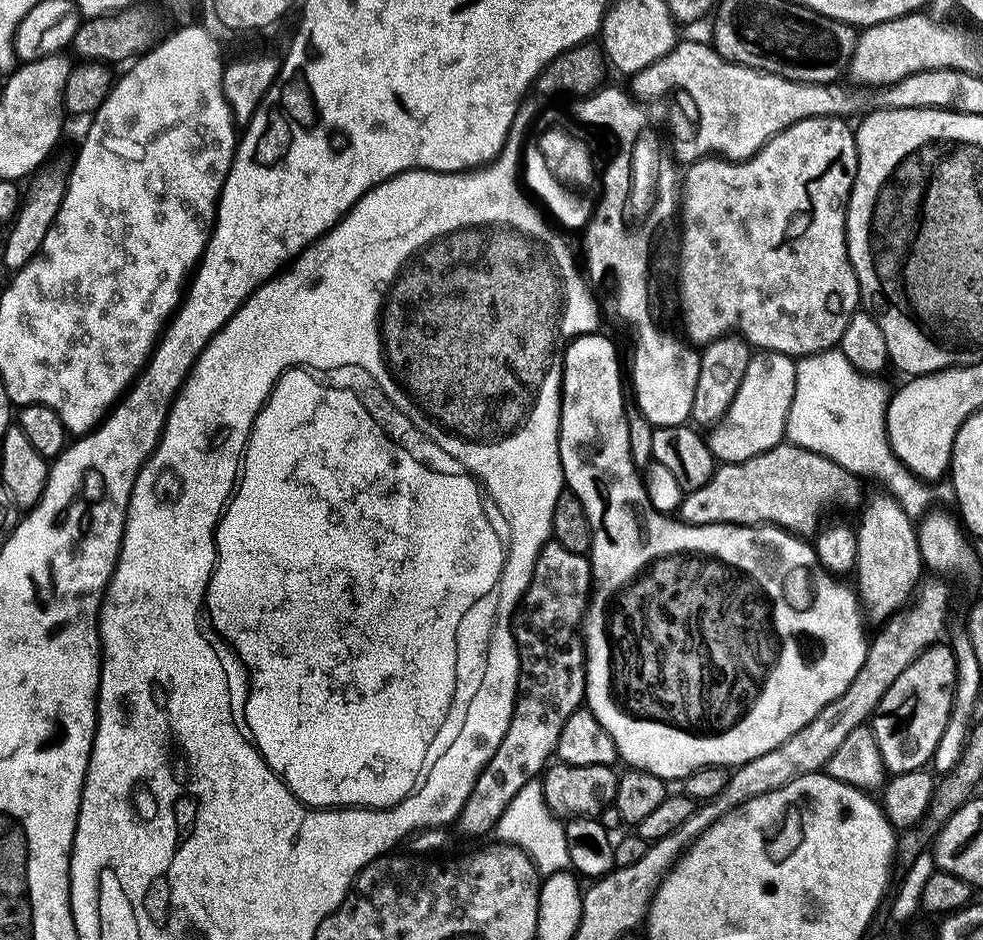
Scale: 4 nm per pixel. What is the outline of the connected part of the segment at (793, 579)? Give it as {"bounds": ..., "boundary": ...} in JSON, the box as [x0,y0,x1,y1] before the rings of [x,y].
{"bounds":[552,334,870,782],"boundary":[[[589,334],[586,336],[577,336],[564,350],[564,401],[560,403],[560,461],[564,467],[564,482],[567,490],[558,498],[558,506],[554,510],[554,526],[552,527],[552,531],[554,533],[555,543],[561,544],[566,550],[570,550],[579,556],[590,553],[590,559],[592,561],[592,598],[584,618],[584,627],[582,629],[582,635],[584,637],[584,669],[586,670],[584,698],[587,711],[594,714],[594,718],[600,723],[601,733],[608,737],[613,749],[616,747],[617,754],[628,763],[627,767],[629,769],[637,772],[649,772],[666,782],[673,782],[672,780],[683,782],[689,776],[694,775],[700,768],[727,768],[732,770],[737,766],[754,762],[756,758],[761,758],[764,754],[770,754],[770,750],[778,750],[778,746],[782,746],[782,742],[794,738],[794,734],[798,734],[798,730],[810,726],[810,722],[814,722],[814,718],[818,718],[818,714],[822,714],[822,710],[826,710],[826,706],[830,706],[830,702],[842,698],[842,694],[846,694],[846,690],[850,690],[850,682],[854,682],[854,678],[858,678],[858,670],[862,670],[862,666],[866,666],[866,654],[868,653],[868,645],[870,643],[870,636],[864,633],[866,612],[862,607],[859,595],[852,588],[850,590],[846,585],[839,584],[841,581],[820,564],[820,560],[816,556],[815,547],[807,539],[797,538],[782,528],[773,528],[771,526],[741,526],[739,524],[694,526],[693,524],[685,524],[671,515],[654,510],[654,506],[648,497],[648,491],[644,488],[641,473],[639,471],[636,473],[636,464],[632,461],[632,428],[628,425],[628,408],[624,405],[624,392],[626,396],[626,372],[625,369],[624,372],[620,369],[620,352],[616,349],[616,344],[610,337],[600,335]]]}

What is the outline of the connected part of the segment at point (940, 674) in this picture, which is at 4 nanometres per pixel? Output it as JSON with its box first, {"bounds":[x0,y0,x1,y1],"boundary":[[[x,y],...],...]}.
{"bounds":[870,647,957,776],"boundary":[[[944,647],[926,650],[917,658],[910,670],[886,690],[879,712],[870,721],[885,770],[892,776],[923,772],[935,761],[935,751],[946,732],[955,702],[957,653]]]}

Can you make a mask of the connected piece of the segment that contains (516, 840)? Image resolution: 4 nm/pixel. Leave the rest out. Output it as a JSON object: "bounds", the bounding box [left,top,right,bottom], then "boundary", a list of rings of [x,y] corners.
{"bounds":[498,782,572,878],"boundary":[[[533,782],[520,791],[518,798],[510,802],[506,814],[502,814],[498,836],[503,843],[512,844],[526,853],[536,863],[537,873],[547,878],[572,868],[564,830],[565,825],[553,815],[544,800],[543,783]]]}

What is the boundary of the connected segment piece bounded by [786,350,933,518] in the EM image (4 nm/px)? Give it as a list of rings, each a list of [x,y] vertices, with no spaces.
[[[839,350],[803,357],[796,365],[796,393],[786,436],[791,443],[832,460],[857,478],[874,474],[906,514],[920,518],[933,507],[933,489],[892,452],[887,436],[890,391],[882,381],[854,370]]]

